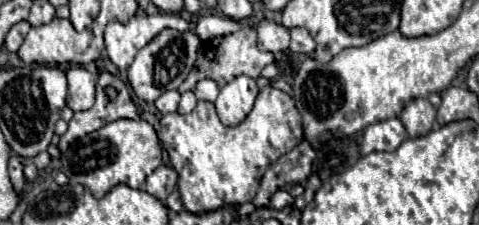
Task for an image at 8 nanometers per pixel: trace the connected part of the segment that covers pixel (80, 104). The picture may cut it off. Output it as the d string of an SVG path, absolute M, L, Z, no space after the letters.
M71 67L67 71L67 81L67 107L71 107L75 113L91 109L95 101L95 77L85 67Z

